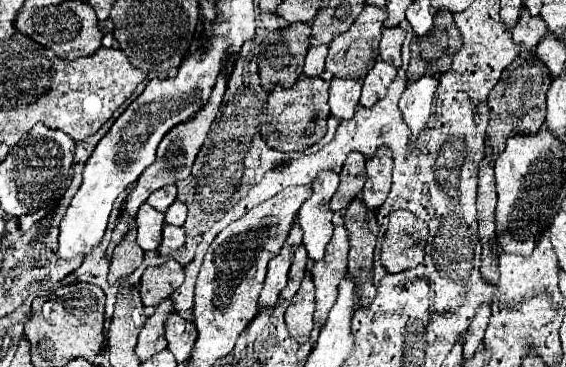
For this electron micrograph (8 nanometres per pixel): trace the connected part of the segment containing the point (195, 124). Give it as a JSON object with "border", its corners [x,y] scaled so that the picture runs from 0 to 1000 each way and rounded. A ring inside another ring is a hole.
{"border":[[[392,177],[392,204],[385,204],[371,270],[367,270],[367,275],[360,281],[360,292],[346,308],[346,319],[336,324],[336,330],[329,330],[329,335],[322,335],[322,341],[314,341],[314,346],[304,346],[300,362],[293,362],[293,373],[290,373],[286,390],[279,395],[276,439],[247,477],[240,510],[233,515],[233,526],[223,537],[223,548],[219,548],[219,559],[216,559],[216,569],[226,575],[230,591],[240,586],[244,564],[265,537],[265,526],[272,526],[276,515],[283,515],[283,510],[290,510],[290,504],[300,504],[300,499],[311,499],[311,493],[318,493],[318,488],[329,488],[329,482],[336,477],[339,444],[343,444],[343,433],[346,433],[346,422],[350,422],[350,411],[353,411],[353,401],[357,401],[357,390],[360,390],[360,379],[364,379],[364,368],[367,368],[367,351],[371,351],[371,341],[375,341],[385,297],[389,297],[389,281],[392,281],[392,270],[396,270],[399,226],[403,226],[403,199],[399,199],[399,177]]]}

